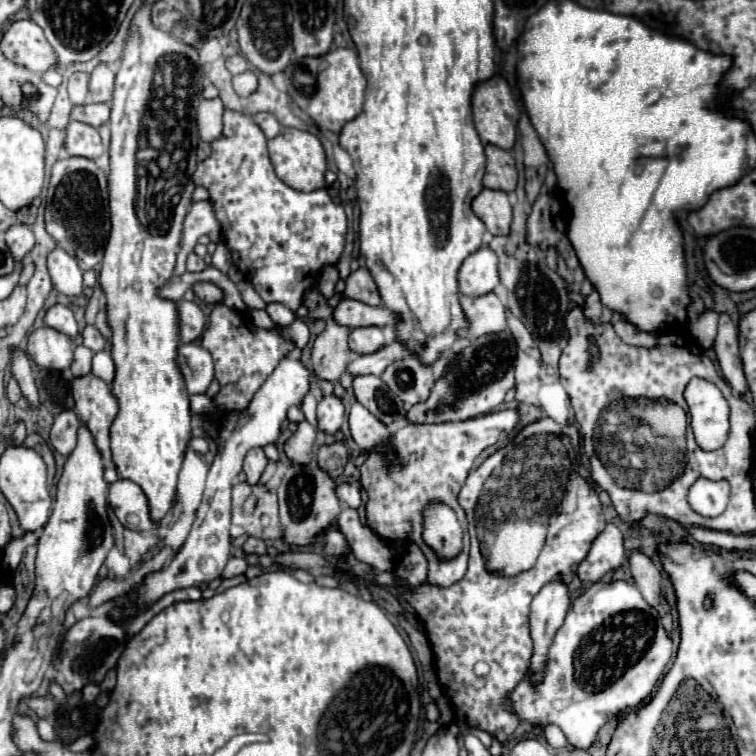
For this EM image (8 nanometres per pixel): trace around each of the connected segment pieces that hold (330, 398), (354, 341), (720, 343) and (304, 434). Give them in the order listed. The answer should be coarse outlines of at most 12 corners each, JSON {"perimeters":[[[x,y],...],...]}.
{"perimeters":[[[325,395],[317,405],[319,429],[339,431],[345,407],[335,395]],[[355,327],[349,333],[351,351],[379,351],[385,337],[379,327]],[[719,315],[715,353],[733,391],[745,393],[737,327]],[[307,421],[283,445],[287,459],[309,465],[317,429]]]}

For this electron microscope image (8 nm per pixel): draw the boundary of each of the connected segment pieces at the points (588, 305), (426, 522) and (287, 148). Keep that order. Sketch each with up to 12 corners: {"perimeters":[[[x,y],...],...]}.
{"perimeters":[[[599,295],[585,299],[583,315],[591,323],[609,323],[613,311],[603,309]],[[443,501],[423,509],[423,541],[439,559],[461,553],[463,531]],[[283,129],[269,139],[277,177],[297,191],[325,187],[317,135]]]}

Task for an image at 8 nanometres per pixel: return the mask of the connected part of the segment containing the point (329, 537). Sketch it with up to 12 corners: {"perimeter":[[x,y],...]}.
{"perimeter":[[335,525],[325,531],[323,547],[327,555],[349,550],[345,536]]}

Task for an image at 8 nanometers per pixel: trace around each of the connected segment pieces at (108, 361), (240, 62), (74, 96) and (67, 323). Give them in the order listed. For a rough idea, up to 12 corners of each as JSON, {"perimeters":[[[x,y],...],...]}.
{"perimeters":[[[107,351],[93,357],[91,373],[111,383],[115,363]],[[243,55],[227,59],[227,69],[237,75],[249,69]],[[87,73],[69,77],[69,99],[75,105],[87,101]],[[61,303],[47,309],[45,325],[75,337],[79,333],[71,309]]]}

